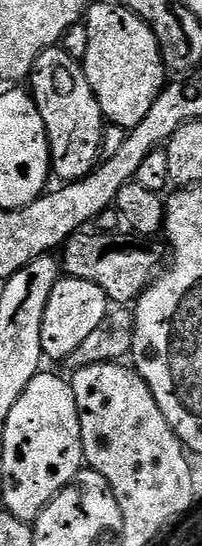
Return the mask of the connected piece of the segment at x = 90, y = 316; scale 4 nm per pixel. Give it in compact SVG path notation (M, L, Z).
M69 276L59 277L56 288L48 296L48 304L44 308L44 322L40 324L40 344L42 353L47 359L65 360L72 352L105 320L112 310L112 303L106 297L104 288L92 284L92 280L80 280Z

